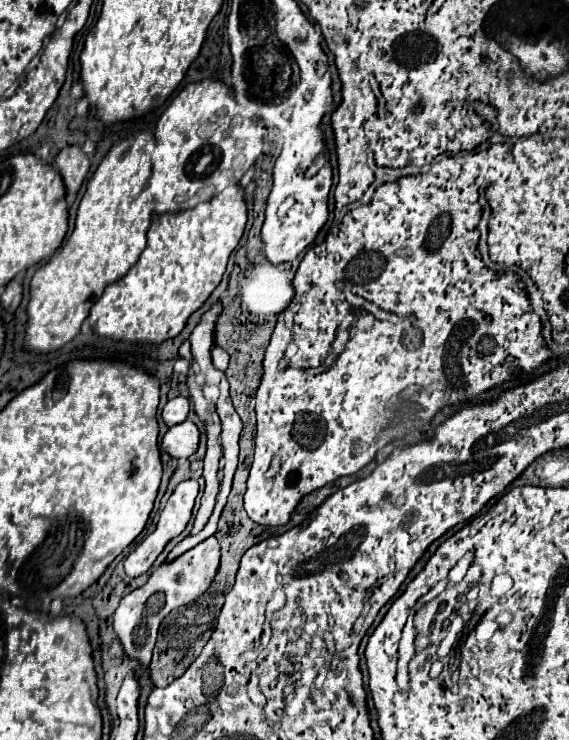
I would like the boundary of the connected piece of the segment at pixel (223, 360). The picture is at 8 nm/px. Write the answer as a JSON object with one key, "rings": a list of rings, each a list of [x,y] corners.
{"rings":[[[214,347],[214,349],[212,349],[212,363],[214,363],[216,369],[226,371],[226,367],[228,367],[228,359],[230,359],[230,355],[228,355],[222,347]]]}

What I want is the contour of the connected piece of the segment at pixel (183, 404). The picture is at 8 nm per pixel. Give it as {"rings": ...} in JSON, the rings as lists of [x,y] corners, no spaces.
{"rings":[[[174,397],[170,399],[164,409],[162,409],[162,419],[168,427],[172,425],[178,425],[182,423],[186,417],[188,417],[188,411],[190,411],[190,403],[186,397]]]}

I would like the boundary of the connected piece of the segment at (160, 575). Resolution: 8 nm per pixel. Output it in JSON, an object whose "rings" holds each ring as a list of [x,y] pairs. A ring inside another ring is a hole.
{"rings":[[[212,535],[194,549],[186,551],[182,557],[178,557],[172,563],[160,565],[148,579],[146,585],[134,589],[126,597],[122,597],[116,613],[114,613],[114,633],[124,647],[124,653],[138,661],[142,667],[150,665],[152,657],[152,645],[156,643],[156,633],[162,617],[166,617],[172,607],[180,607],[195,601],[208,589],[212,583],[216,569],[220,563],[220,543]]]}

